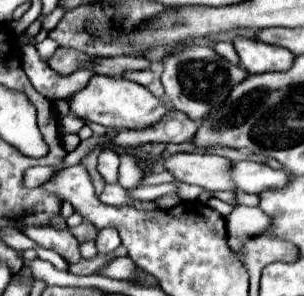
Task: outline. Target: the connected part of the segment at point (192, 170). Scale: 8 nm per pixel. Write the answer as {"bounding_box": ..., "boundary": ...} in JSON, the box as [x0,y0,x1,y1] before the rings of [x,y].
{"bounding_box":[164,154,236,190],"boundary":[[[174,154],[164,166],[174,172],[178,182],[196,184],[204,190],[236,190],[230,178],[232,160],[216,154]]]}

